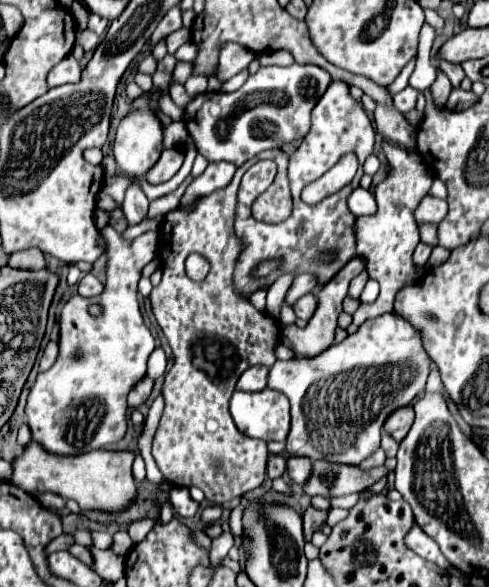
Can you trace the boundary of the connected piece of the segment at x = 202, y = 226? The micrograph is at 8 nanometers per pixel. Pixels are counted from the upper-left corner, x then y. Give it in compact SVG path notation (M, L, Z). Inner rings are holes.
M282 149L262 151L238 167L234 179L222 191L198 197L194 205L176 207L164 215L170 239L166 257L162 257L162 281L150 293L154 317L174 351L174 365L166 373L160 391L164 397L164 413L154 435L152 457L166 481L178 487L196 485L214 505L228 503L260 487L266 475L266 443L242 435L228 411L238 377L252 365L270 367L276 361L276 321L260 315L250 301L240 301L230 283L232 265L238 255L238 241L232 231L236 191L242 175L260 159L276 161L278 177L288 177L288 155ZM194 251L206 255L212 263L208 277L200 283L190 281L185 273L186 255Z

